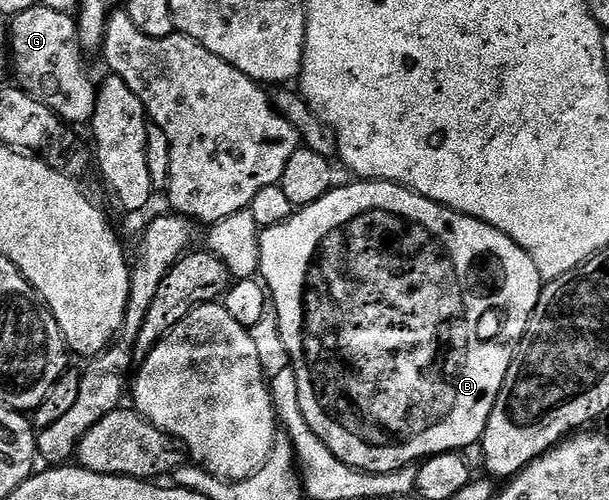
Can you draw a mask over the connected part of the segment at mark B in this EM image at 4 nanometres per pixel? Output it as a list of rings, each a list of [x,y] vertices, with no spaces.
[[[352,180],[349,186],[337,185],[326,196],[322,196],[322,200],[309,206],[299,207],[292,217],[282,224],[263,227],[260,232],[260,268],[258,274],[270,295],[270,306],[274,314],[276,310],[276,326],[280,329],[280,342],[284,345],[285,352],[288,353],[287,361],[294,368],[294,376],[298,376],[298,401],[302,403],[302,416],[306,416],[306,424],[310,424],[310,428],[314,428],[314,432],[323,440],[326,448],[330,448],[330,452],[334,452],[334,456],[338,456],[338,460],[342,460],[347,466],[353,466],[355,470],[365,470],[375,474],[394,472],[398,468],[419,463],[421,460],[432,458],[436,454],[462,452],[468,446],[479,443],[484,436],[484,429],[488,423],[490,412],[494,412],[498,392],[502,392],[506,372],[510,372],[512,355],[518,343],[524,338],[528,321],[538,304],[542,289],[542,279],[538,268],[534,268],[534,260],[530,260],[527,252],[514,240],[510,240],[510,236],[498,232],[498,228],[494,228],[477,218],[459,214],[456,210],[438,204],[418,192],[409,190],[406,186],[398,185],[396,182],[373,182],[371,180]]]

